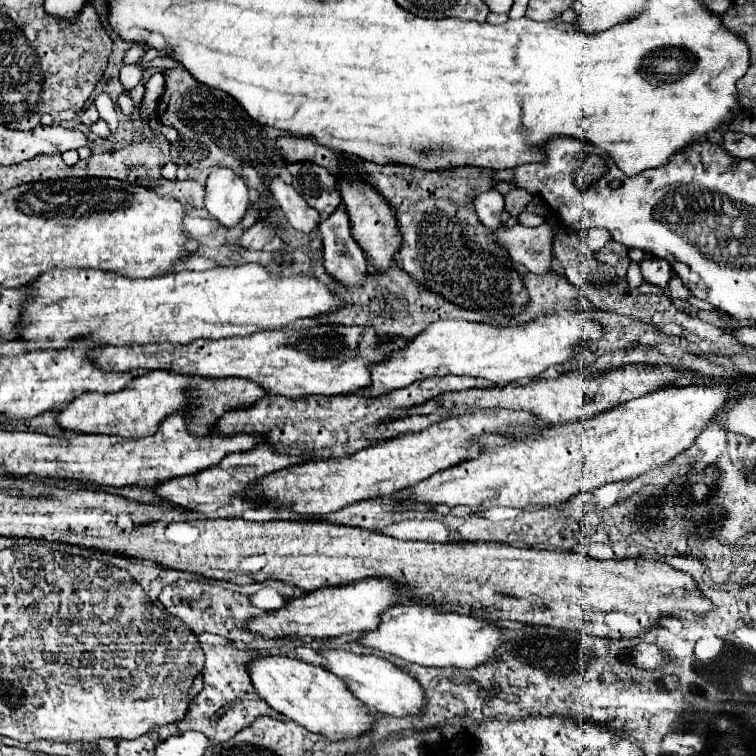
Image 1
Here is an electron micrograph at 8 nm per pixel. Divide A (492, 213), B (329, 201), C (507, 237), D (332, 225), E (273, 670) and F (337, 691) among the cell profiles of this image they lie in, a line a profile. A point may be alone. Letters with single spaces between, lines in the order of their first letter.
A
B
C
D
E F

